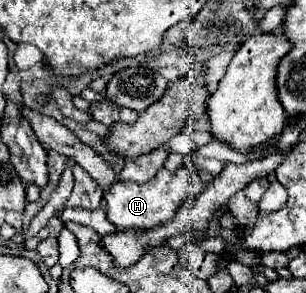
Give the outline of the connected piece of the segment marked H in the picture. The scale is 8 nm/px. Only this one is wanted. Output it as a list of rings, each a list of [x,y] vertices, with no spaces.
[[[185,165],[175,171],[169,171],[163,167],[157,171],[153,181],[151,183],[147,181],[145,185],[117,181],[109,189],[109,193],[105,193],[107,217],[117,225],[119,231],[133,229],[133,227],[151,229],[155,225],[163,225],[163,223],[171,221],[171,217],[175,217],[175,213],[179,211],[179,205],[183,205],[183,201],[187,201],[191,197],[197,197],[199,193],[203,193],[203,189],[205,189],[205,183],[197,175],[197,171],[193,171]]]

